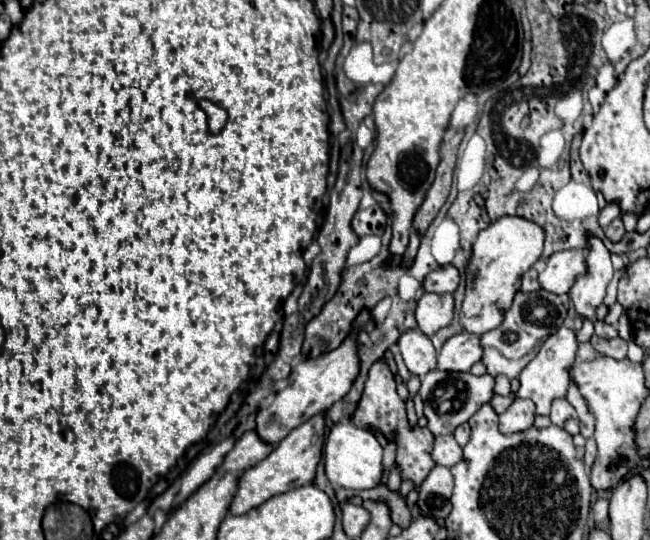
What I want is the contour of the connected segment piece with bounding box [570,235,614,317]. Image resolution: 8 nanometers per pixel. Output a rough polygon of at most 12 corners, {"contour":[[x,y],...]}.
{"contour":[[588,235],[586,273],[570,297],[576,313],[594,317],[614,275],[610,251]]}

